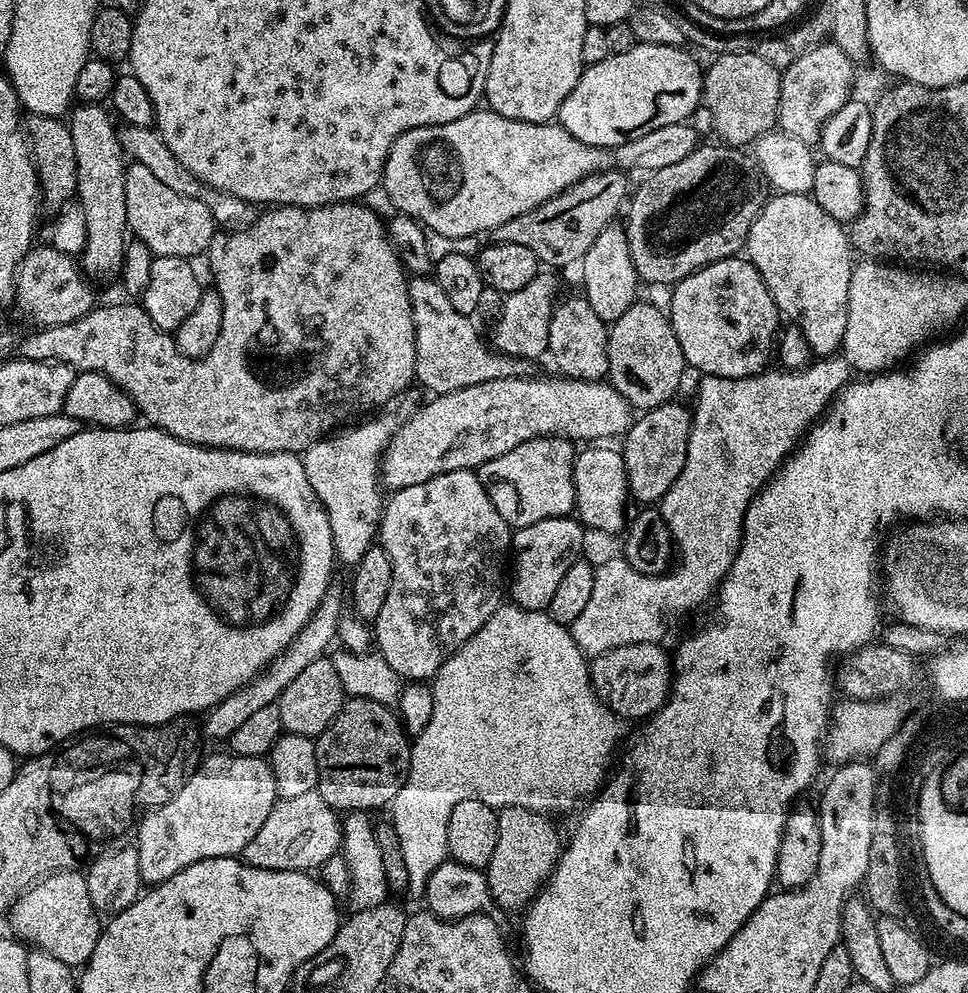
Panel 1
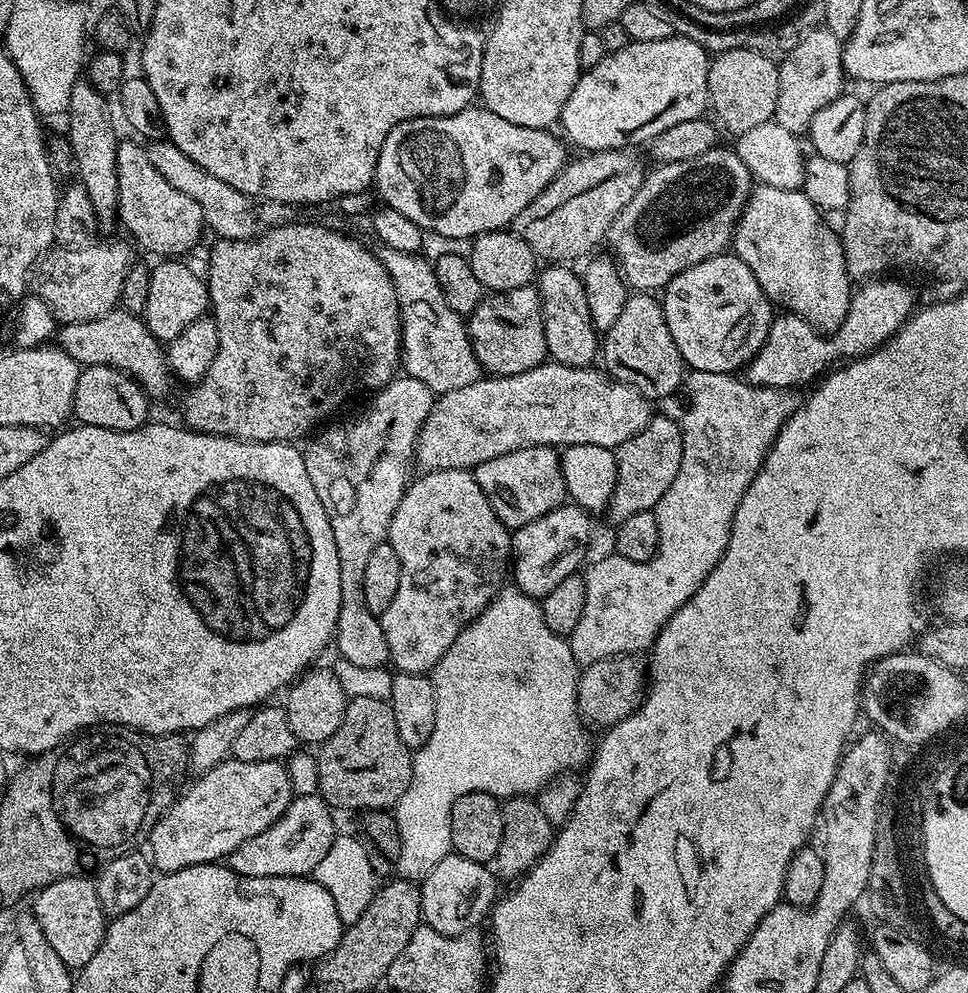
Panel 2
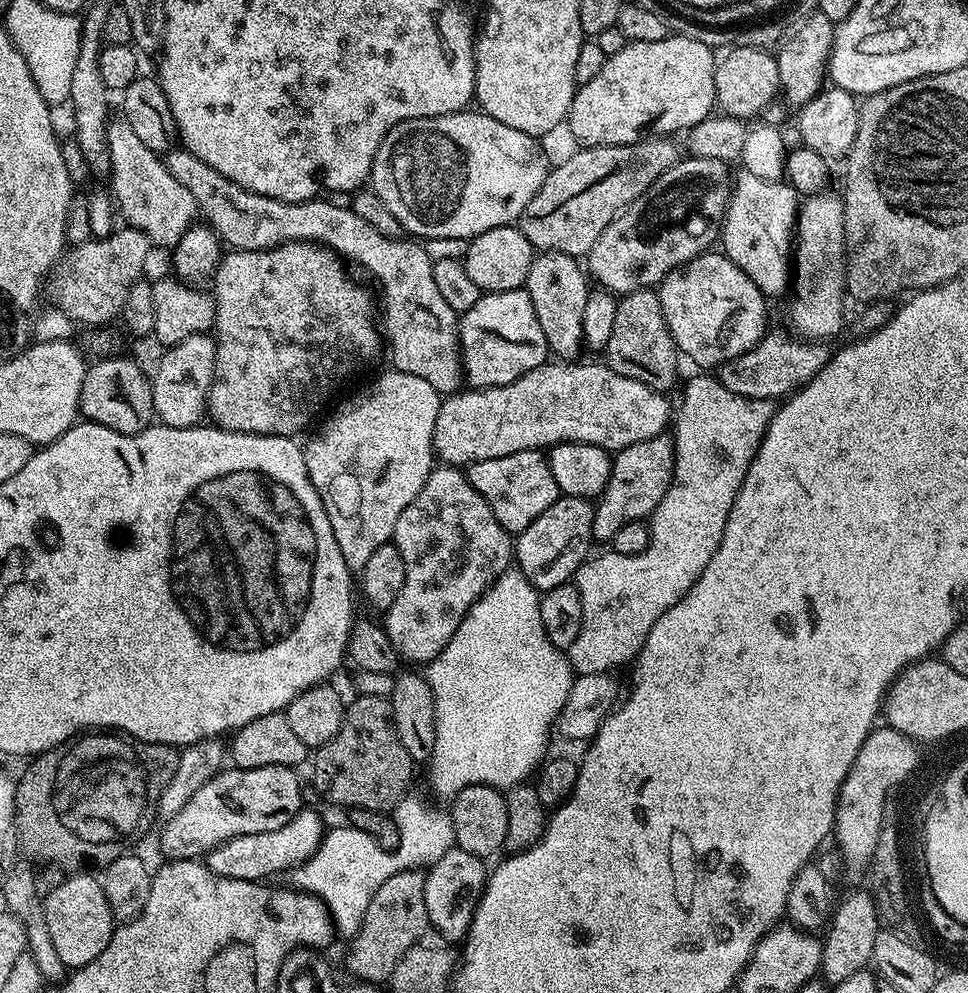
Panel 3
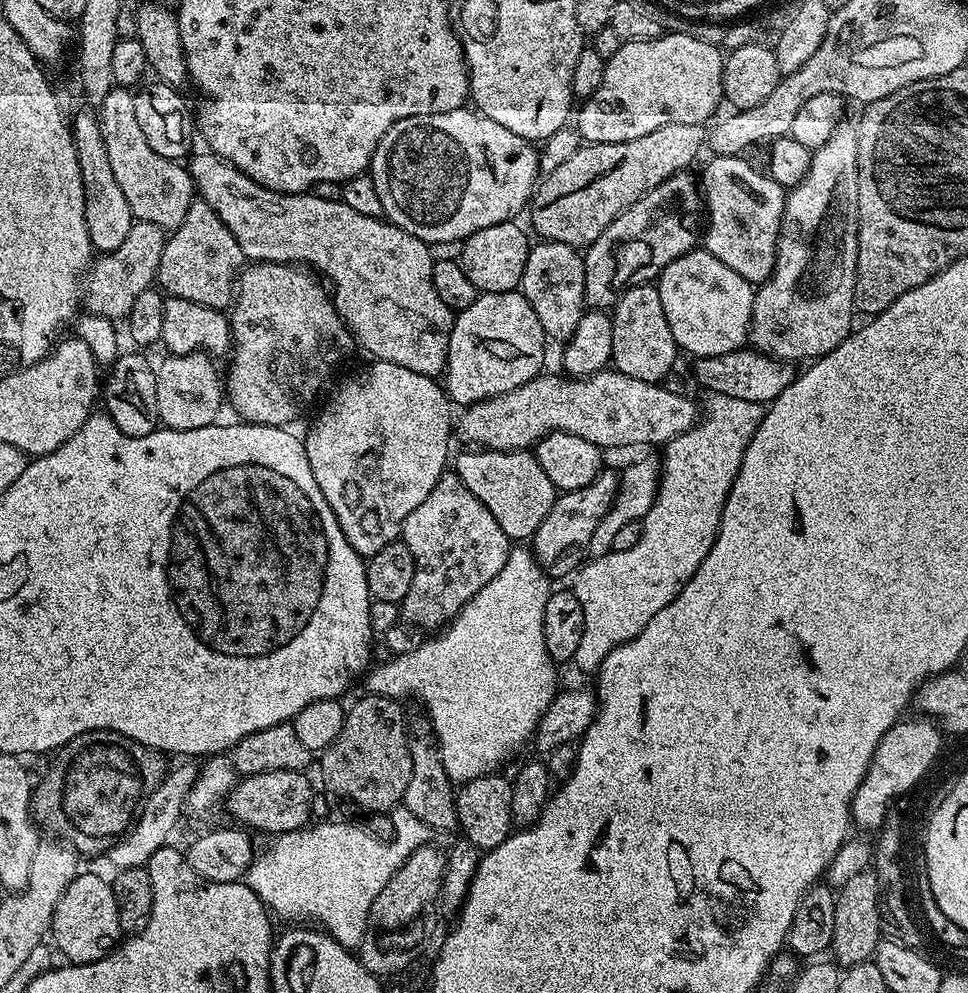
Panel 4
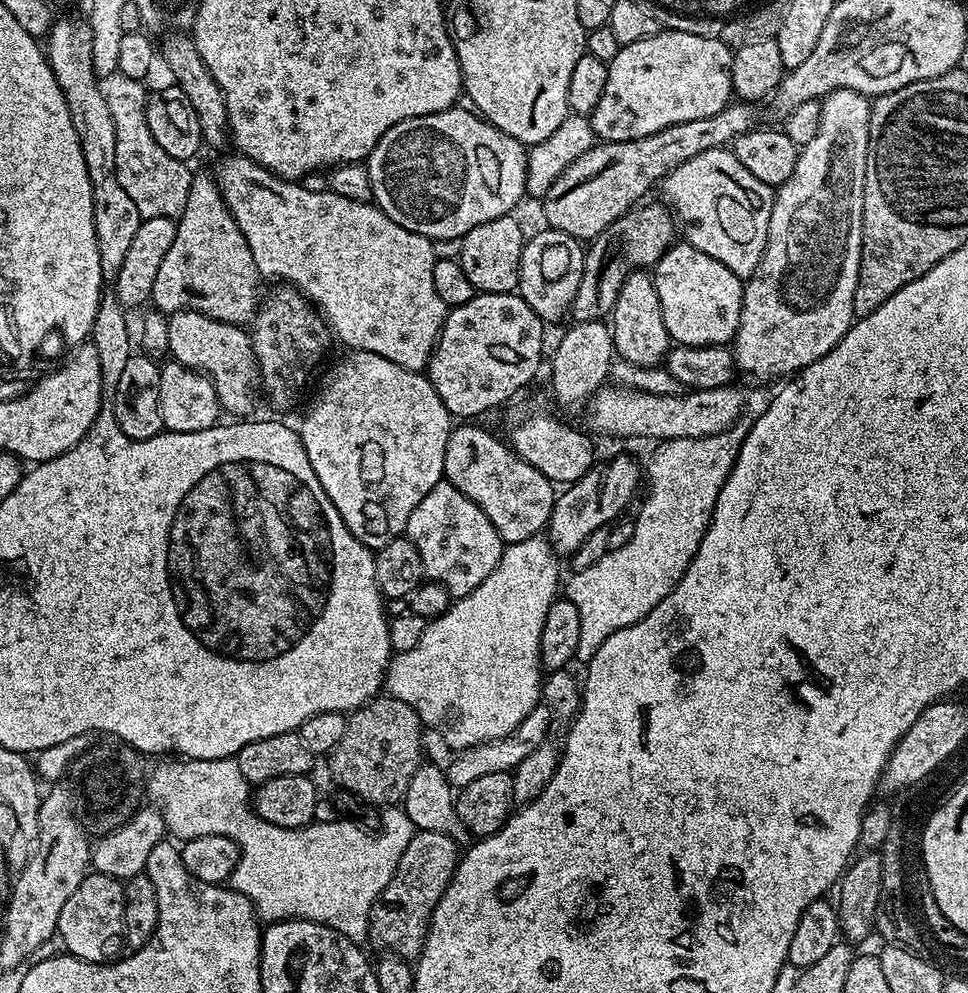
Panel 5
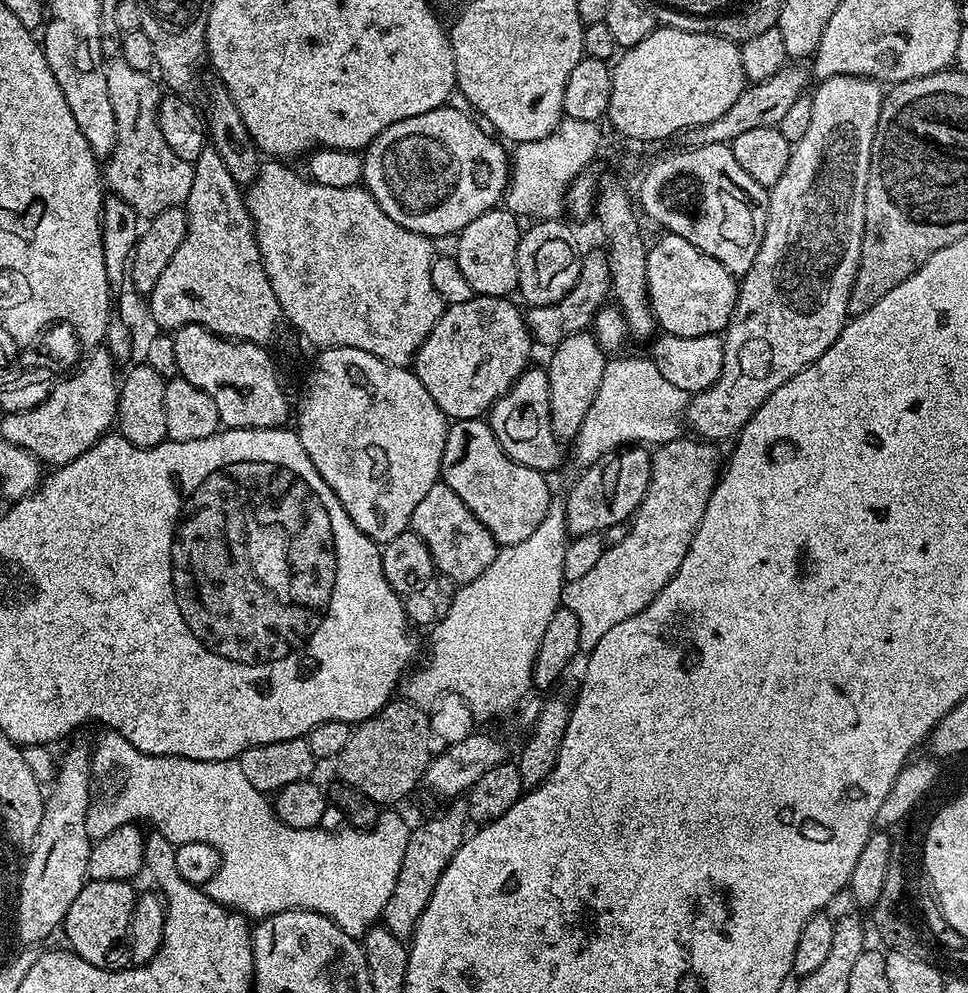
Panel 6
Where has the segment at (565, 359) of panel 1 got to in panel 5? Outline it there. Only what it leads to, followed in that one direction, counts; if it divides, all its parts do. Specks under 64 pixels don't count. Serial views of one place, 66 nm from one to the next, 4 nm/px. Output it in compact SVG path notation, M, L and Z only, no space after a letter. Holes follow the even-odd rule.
M545 227L544 232L536 232L527 237L520 259L520 286L518 294L538 314L541 320L551 322L569 315L574 294L578 294L578 286L582 282L584 269L584 253L581 241L570 234L562 234L562 230Z

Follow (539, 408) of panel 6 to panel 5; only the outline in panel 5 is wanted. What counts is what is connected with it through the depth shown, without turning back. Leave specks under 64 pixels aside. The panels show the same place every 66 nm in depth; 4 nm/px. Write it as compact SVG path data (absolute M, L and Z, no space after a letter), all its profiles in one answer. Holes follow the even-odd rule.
M532 412L513 426L510 447L526 462L530 462L534 470L546 474L553 485L567 486L582 478L582 474L589 472L598 460L598 455L592 449L593 437L587 431L584 432L579 432L568 424L559 424L554 417L547 416L544 412Z

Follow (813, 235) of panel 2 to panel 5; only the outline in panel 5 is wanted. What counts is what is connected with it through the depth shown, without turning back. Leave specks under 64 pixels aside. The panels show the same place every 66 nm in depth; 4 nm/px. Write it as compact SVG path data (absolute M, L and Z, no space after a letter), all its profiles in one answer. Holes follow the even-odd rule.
M722 147L706 150L690 158L690 162L682 162L682 166L678 166L664 177L658 192L664 195L663 203L674 213L675 219L685 224L687 243L702 250L702 254L710 254L710 258L718 258L718 262L722 262L722 266L729 268L735 276L753 276L760 265L768 241L774 199L773 185L758 182L758 178L754 178L754 174L750 174L750 170L746 170L746 166L738 162L735 152Z

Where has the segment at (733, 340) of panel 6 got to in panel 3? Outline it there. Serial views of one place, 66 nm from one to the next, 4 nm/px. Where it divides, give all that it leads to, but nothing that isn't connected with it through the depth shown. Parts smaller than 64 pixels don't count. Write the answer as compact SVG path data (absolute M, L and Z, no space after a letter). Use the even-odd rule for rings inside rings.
M821 190L815 196L809 196L800 205L799 213L796 217L796 230L794 233L794 279L790 284L790 297L792 301L788 304L788 320L791 331L797 337L808 340L828 340L831 336L836 336L840 332L840 327L844 324L844 300L846 301L846 285L848 283L848 254L846 252L846 226L844 225L844 201L839 195L836 196L829 190ZM545 362L501 388L468 388L445 395L436 423L435 455L439 459L441 456L445 465L467 466L486 462L486 458L506 458L506 454L531 448L547 450L553 444L589 444L615 454L626 446L634 446L634 442L646 442L646 438L663 436L669 431L674 408L668 405L669 397L665 393L618 374L607 363L580 363Z

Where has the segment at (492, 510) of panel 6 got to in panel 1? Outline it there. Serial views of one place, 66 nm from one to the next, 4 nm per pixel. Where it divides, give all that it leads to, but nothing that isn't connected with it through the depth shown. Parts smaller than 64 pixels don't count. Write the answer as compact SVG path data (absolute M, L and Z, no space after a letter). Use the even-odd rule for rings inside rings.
M539 436L530 442L522 442L522 446L514 446L514 450L502 454L502 458L494 458L478 469L478 475L486 494L490 494L490 502L494 502L494 510L502 514L502 518L513 529L525 528L534 522L542 522L542 518L558 518L569 515L576 507L574 498L574 462L577 449L573 441L562 436Z

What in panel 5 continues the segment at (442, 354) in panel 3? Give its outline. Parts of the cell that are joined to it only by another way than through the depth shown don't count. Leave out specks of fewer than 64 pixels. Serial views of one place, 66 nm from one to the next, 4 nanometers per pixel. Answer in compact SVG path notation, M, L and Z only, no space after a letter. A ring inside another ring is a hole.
M239 154L231 155L224 156L217 162L216 169L214 169L216 185L220 188L222 198L230 210L234 222L238 222L238 230L242 230L242 238L246 238L246 242L250 246L250 254L254 254L254 266L260 271L261 277L265 281L280 280L276 282L283 282L308 297L316 311L324 317L331 335L335 339L337 336L342 343L349 344L347 346L349 349L390 358L390 362L398 362L398 366L411 372L424 372L427 369L429 358L436 350L444 319L448 317L450 311L448 305L442 302L442 298L438 298L438 294L434 290L434 262L438 259L438 252L432 249L435 248L433 241L422 234L414 234L410 230L406 230L406 226L398 226L398 222L394 222L394 218L390 218L383 210L377 208L375 203L354 202L354 198L342 198L342 194L334 194L327 190L315 192L312 188L303 188L305 186L303 183L281 180L270 169L264 168L261 164L255 164L253 160L247 160Z

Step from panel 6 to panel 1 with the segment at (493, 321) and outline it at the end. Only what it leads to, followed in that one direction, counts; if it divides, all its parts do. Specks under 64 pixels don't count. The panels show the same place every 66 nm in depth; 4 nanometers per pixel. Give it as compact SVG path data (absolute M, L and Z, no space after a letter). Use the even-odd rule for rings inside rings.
M541 270L534 278L530 278L530 282L526 282L526 286L522 286L522 290L514 290L503 297L504 305L500 308L500 317L492 328L492 340L490 339L491 347L495 351L529 362L535 362L540 355L545 355L550 318L558 303L556 291L560 284L556 281L556 276L555 271Z

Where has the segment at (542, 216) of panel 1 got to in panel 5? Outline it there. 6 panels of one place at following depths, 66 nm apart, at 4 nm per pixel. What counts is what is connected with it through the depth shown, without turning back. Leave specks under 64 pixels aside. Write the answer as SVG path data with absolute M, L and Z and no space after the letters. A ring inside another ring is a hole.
M730 102L718 114L710 114L710 118L694 118L694 122L682 122L670 126L661 132L650 134L644 140L627 140L610 144L597 142L592 145L582 158L578 158L550 186L550 190L542 198L544 204L544 224L554 230L562 230L562 234L570 234L581 242L591 242L605 232L618 217L632 211L645 199L648 191L655 189L668 173L673 172L682 162L690 162L698 154L706 150L714 150L731 145L742 134L751 132L757 127L756 112L751 103Z

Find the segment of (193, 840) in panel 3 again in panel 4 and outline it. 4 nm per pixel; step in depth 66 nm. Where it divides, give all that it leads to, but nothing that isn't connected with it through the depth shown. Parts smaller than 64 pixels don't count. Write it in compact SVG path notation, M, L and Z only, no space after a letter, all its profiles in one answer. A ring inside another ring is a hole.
M274 770L266 774L243 777L232 785L226 809L237 825L245 829L257 828L260 832L298 832L309 823L312 816L312 784L304 772Z

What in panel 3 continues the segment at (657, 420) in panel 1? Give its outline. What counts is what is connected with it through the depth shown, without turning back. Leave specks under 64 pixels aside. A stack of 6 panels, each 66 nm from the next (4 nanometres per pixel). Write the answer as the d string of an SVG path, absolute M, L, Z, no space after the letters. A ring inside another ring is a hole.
M668 434L646 438L646 442L634 442L634 446L626 446L615 453L610 478L595 505L593 541L611 542L626 522L647 521L672 484L675 465L676 446L673 437Z

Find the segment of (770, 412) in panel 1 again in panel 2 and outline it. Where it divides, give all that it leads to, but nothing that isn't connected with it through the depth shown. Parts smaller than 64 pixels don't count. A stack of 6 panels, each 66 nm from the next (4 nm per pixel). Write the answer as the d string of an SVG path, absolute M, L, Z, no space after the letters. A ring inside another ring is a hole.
M689 371L685 375L682 392L688 395L688 409L684 412L684 420L679 421L682 466L678 466L678 475L674 482L670 482L670 490L662 494L654 509L658 526L656 553L646 562L630 562L630 558L609 554L597 564L587 565L588 572L586 568L583 573L586 606L578 626L574 626L572 635L567 637L577 665L587 666L608 660L611 656L636 656L651 649L666 622L700 589L702 582L706 582L710 570L718 566L730 542L734 514L738 510L738 502L742 502L742 494L746 494L750 482L754 482L784 423L802 403L793 389L754 386L747 379L726 372Z

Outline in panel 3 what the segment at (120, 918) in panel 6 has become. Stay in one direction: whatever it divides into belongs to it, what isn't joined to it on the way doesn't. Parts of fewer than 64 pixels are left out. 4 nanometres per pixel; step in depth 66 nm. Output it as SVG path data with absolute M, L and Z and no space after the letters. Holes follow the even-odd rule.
M69 875L49 896L47 893L43 901L46 930L50 930L54 950L58 950L58 958L62 958L65 969L85 968L106 950L114 931L114 921L110 902L106 902L106 894L95 875Z

